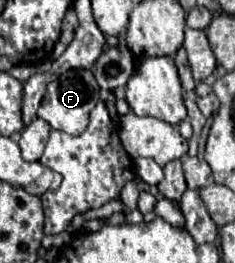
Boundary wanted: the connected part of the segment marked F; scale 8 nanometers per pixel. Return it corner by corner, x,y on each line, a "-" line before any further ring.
70,69
62,73
56,81
48,83
46,95
38,109
38,117
50,123
52,129
66,131
68,135
80,135
88,127
88,115
98,103
98,99
100,99
100,87
92,71
90,69

